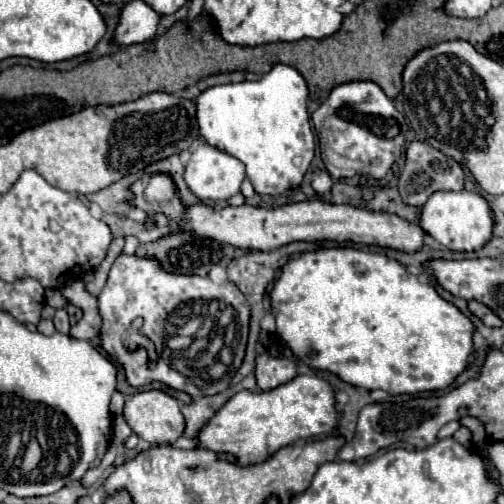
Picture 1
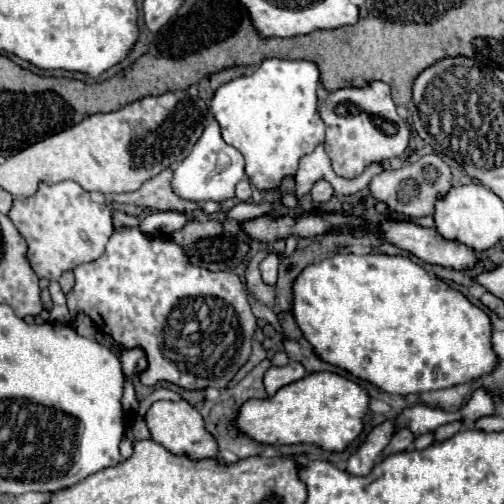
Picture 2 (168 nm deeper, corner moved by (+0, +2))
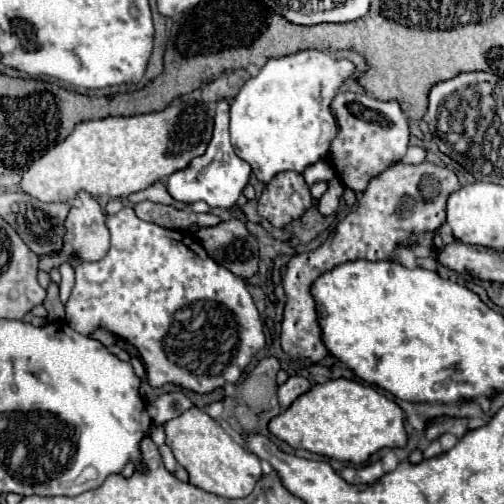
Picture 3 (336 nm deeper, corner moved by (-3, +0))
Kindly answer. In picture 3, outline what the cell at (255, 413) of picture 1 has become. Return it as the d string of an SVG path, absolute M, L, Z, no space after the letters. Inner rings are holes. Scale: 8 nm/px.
M345 378L315 384L291 408L273 418L269 430L293 448L305 448L313 454L353 464L367 462L381 448L403 448L407 444L403 410L375 388Z

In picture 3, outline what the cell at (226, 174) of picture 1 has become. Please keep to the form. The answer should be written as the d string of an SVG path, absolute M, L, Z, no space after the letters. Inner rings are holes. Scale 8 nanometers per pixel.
M229 100L217 102L217 114L215 114L215 128L213 128L213 138L207 146L207 152L191 162L189 168L173 172L167 178L167 192L185 204L193 202L207 202L211 208L233 208L239 194L247 186L251 176L251 166L241 160L231 142L229 142Z

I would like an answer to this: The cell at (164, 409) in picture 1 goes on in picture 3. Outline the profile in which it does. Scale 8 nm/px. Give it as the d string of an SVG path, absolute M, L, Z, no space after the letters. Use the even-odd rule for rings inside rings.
M191 408L183 412L179 418L165 424L167 444L171 446L177 462L187 468L191 476L191 484L197 488L217 494L221 498L243 498L249 496L263 476L261 462L255 454L247 452L239 442L235 442L223 428L205 412Z

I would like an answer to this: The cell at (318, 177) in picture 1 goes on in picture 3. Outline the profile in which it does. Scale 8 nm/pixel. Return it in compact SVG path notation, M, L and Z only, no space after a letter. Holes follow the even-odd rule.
M339 178L329 180L327 192L319 198L319 204L317 204L319 212L321 212L321 214L333 214L333 212L337 210L337 206L339 206L339 200L341 200L341 196L343 196L343 190L345 190L345 186L341 184Z

